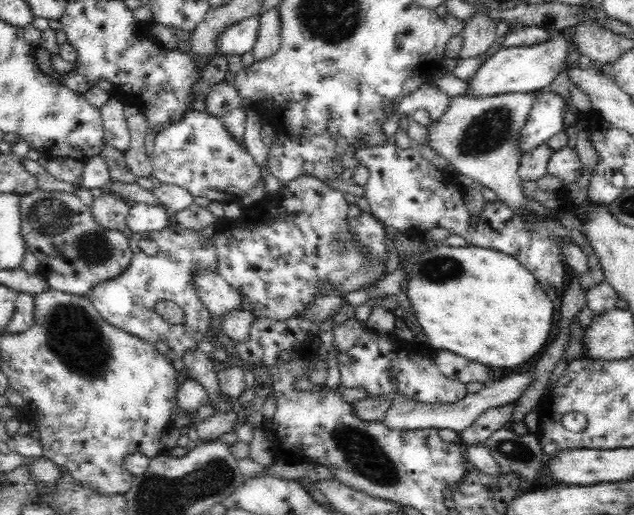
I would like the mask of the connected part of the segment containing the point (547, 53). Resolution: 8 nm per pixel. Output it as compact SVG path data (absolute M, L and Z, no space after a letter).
M557 32L539 45L503 47L483 61L473 77L465 80L467 91L459 96L486 98L508 93L528 94L548 89L567 64L567 45L569 37Z

